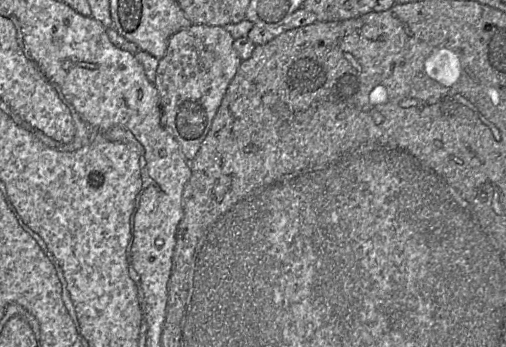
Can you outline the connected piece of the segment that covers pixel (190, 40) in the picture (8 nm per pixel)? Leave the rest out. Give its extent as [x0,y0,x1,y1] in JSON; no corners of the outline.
[154,24,242,163]

